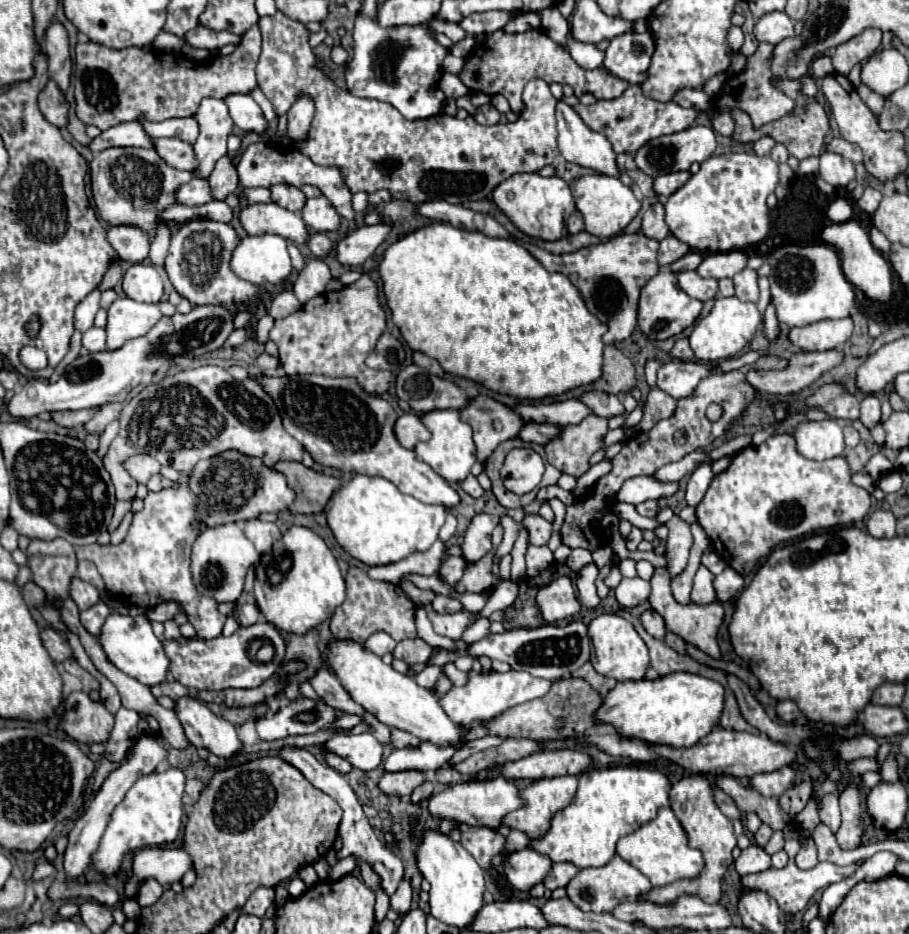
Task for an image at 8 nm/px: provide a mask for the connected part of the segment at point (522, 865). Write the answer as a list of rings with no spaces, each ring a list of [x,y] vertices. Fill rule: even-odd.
[[[526,848],[510,854],[510,858],[504,862],[502,876],[512,890],[528,892],[532,886],[544,880],[550,866],[552,862],[546,856],[534,852],[532,848]]]

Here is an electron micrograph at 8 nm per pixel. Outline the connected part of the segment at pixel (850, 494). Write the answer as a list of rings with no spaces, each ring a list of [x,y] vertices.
[[[790,434],[770,436],[760,446],[746,446],[740,450],[730,466],[714,476],[704,500],[696,508],[698,522],[706,530],[714,550],[732,566],[738,574],[750,576],[760,558],[766,558],[778,544],[810,534],[814,530],[832,528],[840,524],[852,524],[862,520],[870,510],[870,492],[852,482],[852,470],[846,456],[828,458],[822,462],[808,460],[796,452],[794,438]]]

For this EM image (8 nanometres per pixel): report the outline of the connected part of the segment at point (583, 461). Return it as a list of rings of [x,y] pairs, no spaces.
[[[590,414],[576,426],[560,426],[560,434],[544,446],[548,462],[560,472],[580,478],[590,468],[590,458],[598,448],[604,447],[604,434],[608,420]]]

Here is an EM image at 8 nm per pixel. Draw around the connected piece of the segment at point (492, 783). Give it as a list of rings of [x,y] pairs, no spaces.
[[[504,778],[496,780],[466,780],[448,784],[444,790],[432,794],[426,800],[426,808],[432,818],[452,818],[456,822],[464,822],[468,826],[488,826],[498,828],[502,824],[502,816],[520,808],[522,800],[518,798],[518,788]]]

